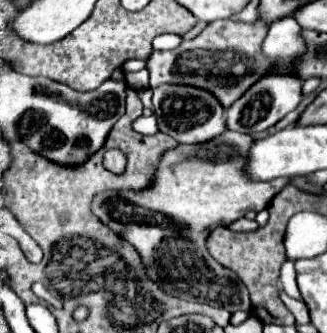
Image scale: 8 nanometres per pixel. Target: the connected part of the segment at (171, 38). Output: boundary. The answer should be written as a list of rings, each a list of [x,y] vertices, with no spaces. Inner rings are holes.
[[[161,34],[153,40],[153,48],[155,50],[171,50],[171,48],[177,48],[181,42],[183,42],[183,38],[177,34]]]

